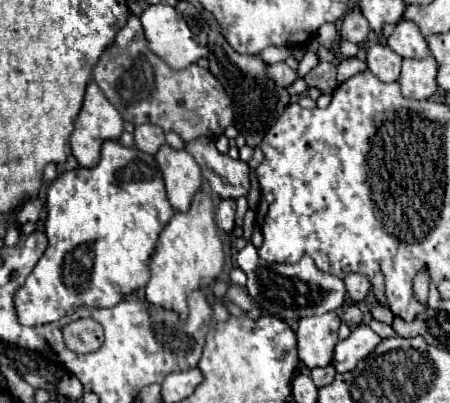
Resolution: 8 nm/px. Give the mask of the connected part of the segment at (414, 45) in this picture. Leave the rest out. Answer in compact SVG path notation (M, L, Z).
M401 19L401 23L397 23L395 31L387 39L387 45L401 57L425 59L431 55L427 47L427 39L421 35L419 27L407 19Z

